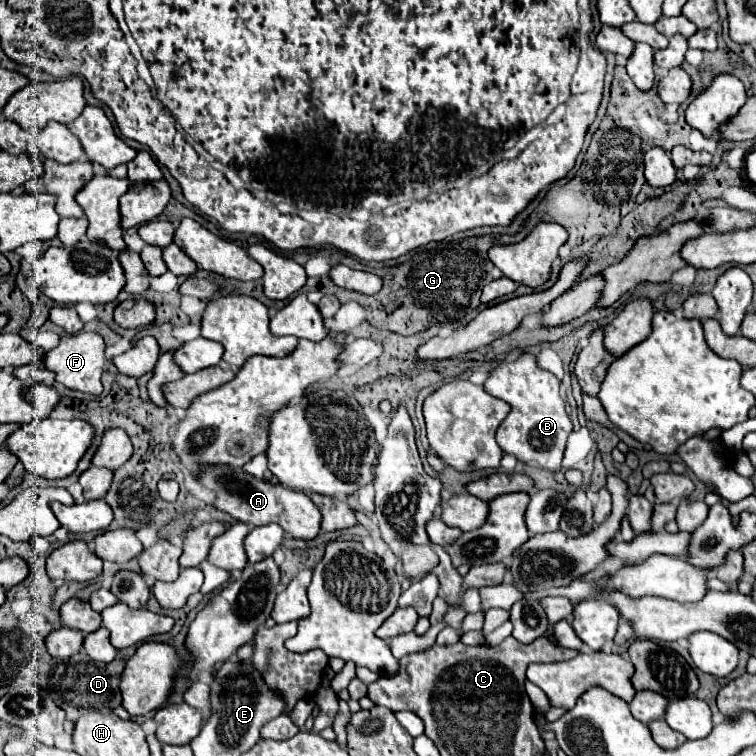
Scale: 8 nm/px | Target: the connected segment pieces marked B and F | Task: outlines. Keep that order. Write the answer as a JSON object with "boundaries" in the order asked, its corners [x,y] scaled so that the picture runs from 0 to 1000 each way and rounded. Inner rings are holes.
{"boundaries":[[[[693,467],[680,480],[664,480],[659,488],[653,488],[640,507],[640,515],[651,525],[659,525],[677,538],[656,573],[664,597],[677,599],[685,604],[685,610],[709,610],[720,620],[738,623],[743,615],[749,581],[757,573],[757,557],[746,544],[746,530],[738,522],[741,507],[735,496],[714,488],[709,472]]],[[[101,440],[101,443],[87,443],[79,448],[79,456],[71,459],[69,464],[61,467],[61,488],[74,493],[74,504],[85,507],[93,515],[132,522],[135,520],[135,507],[132,499],[138,493],[138,448],[130,440]]]]}

